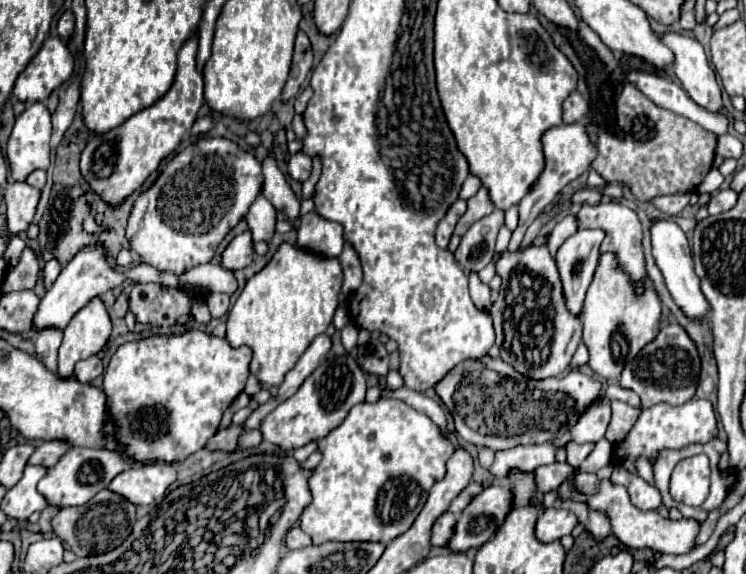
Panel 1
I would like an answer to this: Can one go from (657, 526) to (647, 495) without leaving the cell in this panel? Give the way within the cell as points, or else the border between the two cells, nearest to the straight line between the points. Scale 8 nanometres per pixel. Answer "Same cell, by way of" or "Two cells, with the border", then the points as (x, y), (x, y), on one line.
Two cells, with the border (610, 479), (614, 484), (624, 485), (628, 489), (630, 500), (636, 508), (644, 512), (660, 511)

